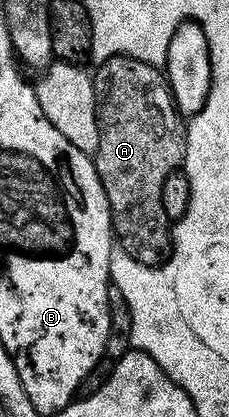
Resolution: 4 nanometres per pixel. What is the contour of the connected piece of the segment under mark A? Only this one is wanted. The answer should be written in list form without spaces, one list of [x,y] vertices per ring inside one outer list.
[[[110,57],[94,70],[95,114],[99,124],[99,146],[93,155],[95,170],[111,208],[111,223],[117,241],[142,265],[162,265],[171,251],[172,226],[161,203],[161,187],[169,167],[178,170],[187,155],[187,125],[178,109],[164,70],[136,57]]]

